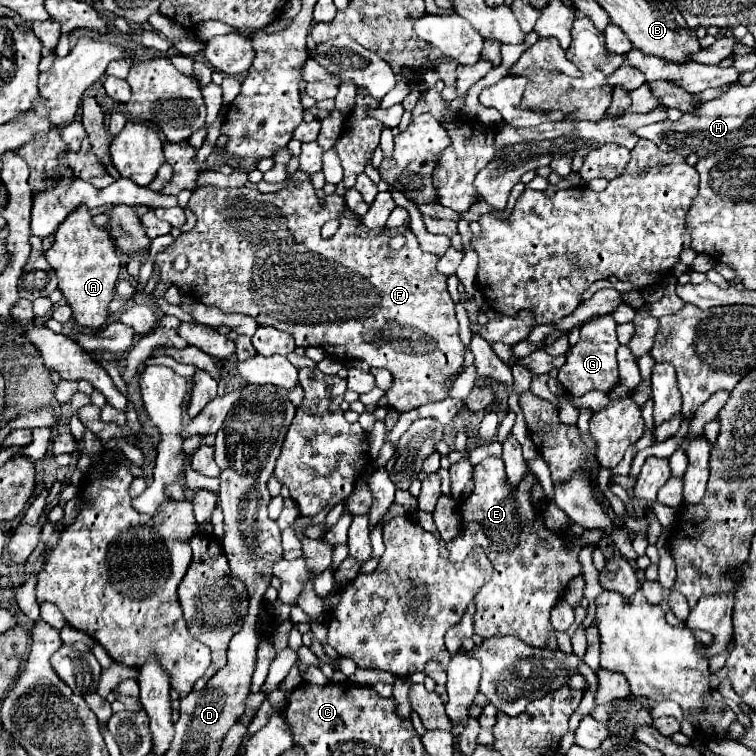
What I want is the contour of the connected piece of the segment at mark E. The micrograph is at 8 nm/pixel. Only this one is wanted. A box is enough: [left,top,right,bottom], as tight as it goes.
[448,457,582,649]

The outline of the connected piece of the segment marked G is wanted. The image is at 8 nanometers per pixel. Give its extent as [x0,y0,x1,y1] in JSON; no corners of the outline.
[558,315,618,397]

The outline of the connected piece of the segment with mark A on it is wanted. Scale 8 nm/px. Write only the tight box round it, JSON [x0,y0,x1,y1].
[46,207,122,331]

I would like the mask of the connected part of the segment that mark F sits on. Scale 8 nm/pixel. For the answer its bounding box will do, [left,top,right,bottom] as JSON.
[156,171,464,413]

